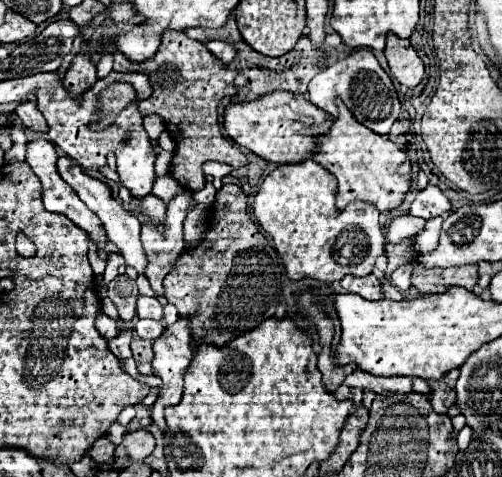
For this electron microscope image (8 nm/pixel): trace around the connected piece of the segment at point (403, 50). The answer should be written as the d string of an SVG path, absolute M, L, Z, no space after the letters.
M394 33L386 39L384 55L390 65L390 73L406 87L416 87L424 77L424 63L412 49L408 39L400 39Z

